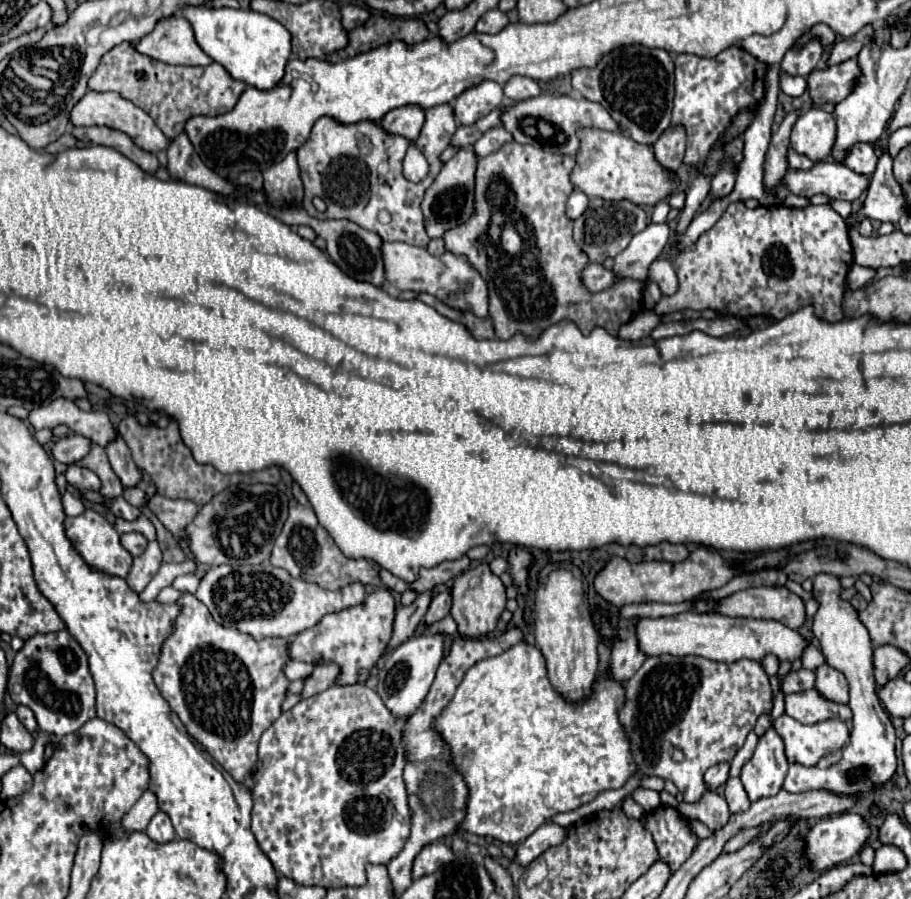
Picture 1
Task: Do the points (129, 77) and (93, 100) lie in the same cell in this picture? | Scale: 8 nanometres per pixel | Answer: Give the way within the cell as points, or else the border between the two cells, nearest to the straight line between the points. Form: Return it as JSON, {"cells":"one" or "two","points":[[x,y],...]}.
{"cells":"two","points":[[89,90],[120,93],[122,97],[132,101],[136,107],[140,107],[140,109],[148,113],[158,126],[158,129],[169,140]]}

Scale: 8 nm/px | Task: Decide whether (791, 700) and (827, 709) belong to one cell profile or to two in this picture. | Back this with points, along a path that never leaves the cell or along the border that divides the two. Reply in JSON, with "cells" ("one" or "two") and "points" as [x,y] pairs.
{"cells":"one","points":[[809,703]]}

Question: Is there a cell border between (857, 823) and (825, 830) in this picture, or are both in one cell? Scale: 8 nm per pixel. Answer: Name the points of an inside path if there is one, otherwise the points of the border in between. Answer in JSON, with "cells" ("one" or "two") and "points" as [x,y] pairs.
{"cells":"one","points":[[824,827]]}

